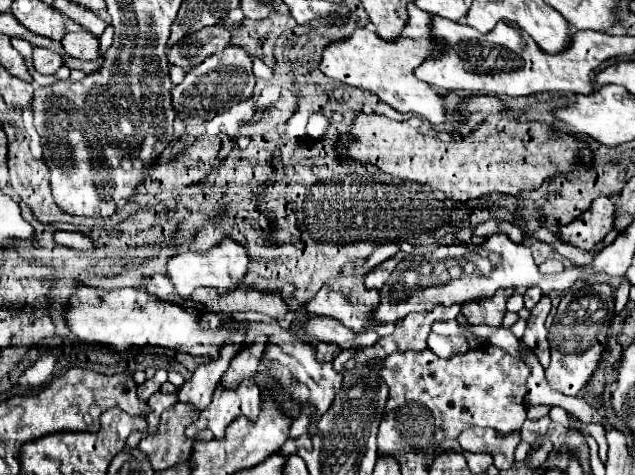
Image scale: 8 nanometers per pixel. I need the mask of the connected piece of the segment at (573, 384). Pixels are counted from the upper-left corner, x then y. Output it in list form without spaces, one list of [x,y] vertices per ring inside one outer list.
[[[551,349],[551,362],[545,375],[553,389],[565,395],[577,395],[593,371],[597,369],[601,359],[601,349],[587,349],[583,353],[561,353]]]

